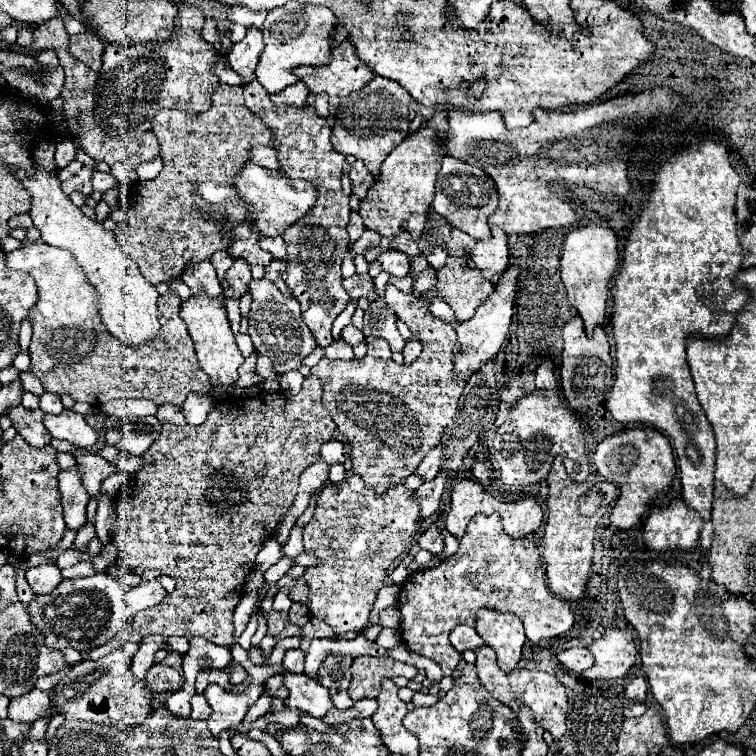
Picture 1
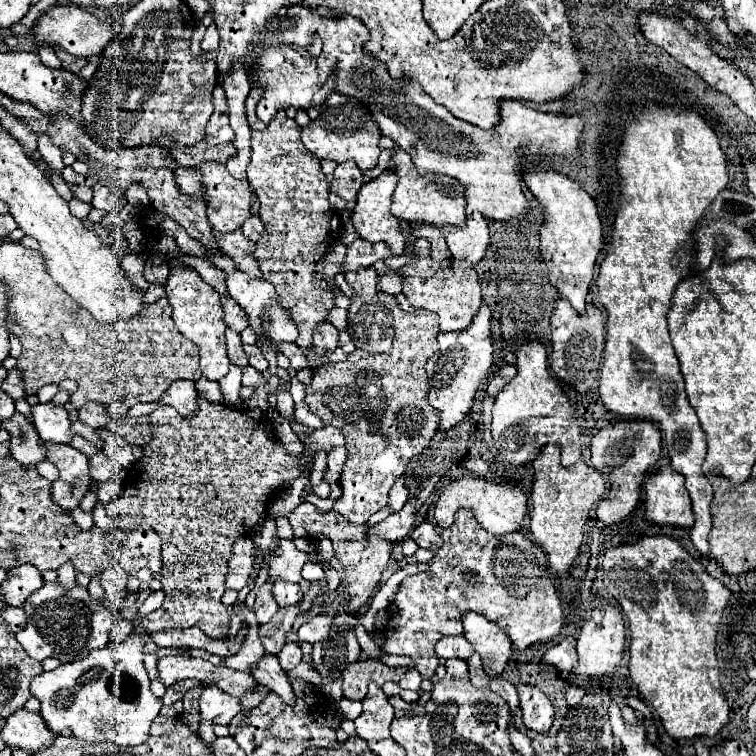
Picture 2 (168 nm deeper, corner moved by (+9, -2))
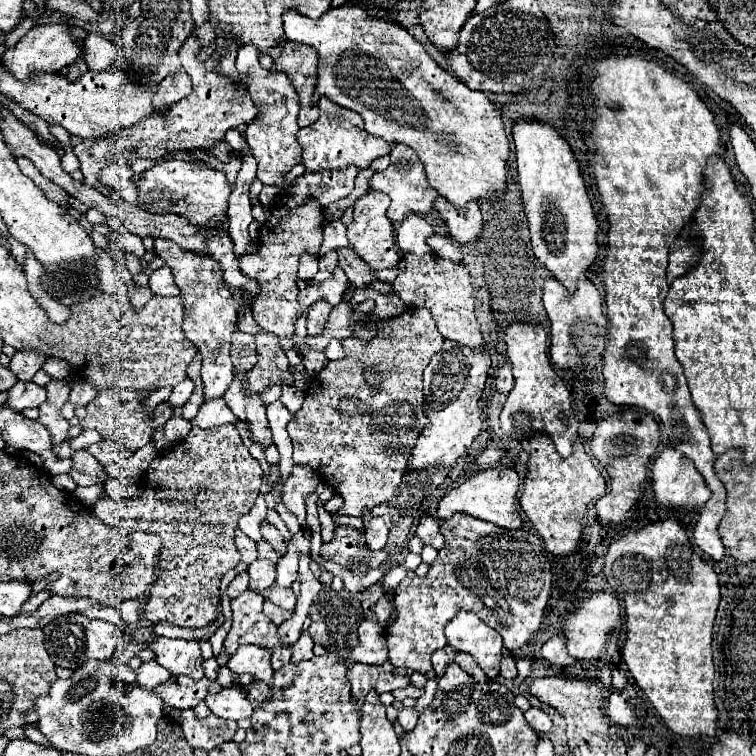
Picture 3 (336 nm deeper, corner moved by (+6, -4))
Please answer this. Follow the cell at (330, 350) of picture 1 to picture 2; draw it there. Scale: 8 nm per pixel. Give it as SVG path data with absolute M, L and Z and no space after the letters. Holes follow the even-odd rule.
M324 320L320 326L316 326L316 336L312 340L314 348L320 350L320 352L326 352L326 350L334 350L336 348L336 342L338 342L338 330L328 322Z

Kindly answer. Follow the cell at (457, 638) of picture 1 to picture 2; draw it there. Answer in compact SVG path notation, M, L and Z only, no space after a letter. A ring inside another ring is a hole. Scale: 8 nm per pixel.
M448 636L448 638L442 638L438 644L436 644L436 656L438 658L470 658L474 652L474 648L470 646L470 642L464 638L464 636Z

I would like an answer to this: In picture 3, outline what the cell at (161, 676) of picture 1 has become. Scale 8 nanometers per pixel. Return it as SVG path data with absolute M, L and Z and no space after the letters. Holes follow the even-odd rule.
M173 676L171 680L167 680L167 684L163 684L163 688L155 688L163 702L178 709L192 709L201 700L205 700L205 696L219 690L221 686L215 680L193 680L189 676Z

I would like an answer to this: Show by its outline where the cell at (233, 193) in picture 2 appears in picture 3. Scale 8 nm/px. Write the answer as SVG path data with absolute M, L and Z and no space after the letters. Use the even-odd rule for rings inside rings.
M169 160L153 166L151 170L133 176L139 190L139 204L153 214L181 214L189 218L191 224L205 226L207 222L227 218L227 200L231 194L231 184L221 170L215 170L203 162Z

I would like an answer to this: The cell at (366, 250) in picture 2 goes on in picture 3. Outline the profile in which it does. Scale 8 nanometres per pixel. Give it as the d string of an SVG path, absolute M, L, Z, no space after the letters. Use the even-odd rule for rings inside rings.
M337 264L333 270L319 270L305 290L301 290L301 312L305 312L313 302L327 300L331 306L339 304L343 298L343 292L347 290L347 274Z

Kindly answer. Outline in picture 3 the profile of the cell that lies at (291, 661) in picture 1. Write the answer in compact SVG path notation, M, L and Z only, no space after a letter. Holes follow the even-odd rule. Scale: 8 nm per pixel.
M303 632L301 638L291 646L291 662L301 662L301 660L309 660L313 658L313 640L309 636L309 632Z

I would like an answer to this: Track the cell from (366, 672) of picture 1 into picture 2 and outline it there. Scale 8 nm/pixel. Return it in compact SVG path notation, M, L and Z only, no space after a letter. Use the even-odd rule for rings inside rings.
M356 660L342 672L344 698L362 700L370 682L376 682L378 686L384 682L398 682L404 672L406 668L390 668L378 660Z

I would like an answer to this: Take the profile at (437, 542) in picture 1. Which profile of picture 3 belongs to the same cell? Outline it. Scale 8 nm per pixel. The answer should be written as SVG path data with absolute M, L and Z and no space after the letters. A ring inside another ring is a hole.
M423 516L419 520L419 526L417 526L417 532L415 532L423 544L427 546L433 546L435 550L441 550L445 546L445 536L439 532L439 522L431 516Z

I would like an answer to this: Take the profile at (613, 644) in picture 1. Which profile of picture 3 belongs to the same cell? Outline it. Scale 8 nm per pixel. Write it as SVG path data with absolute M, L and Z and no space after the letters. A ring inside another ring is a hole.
M597 592L589 600L581 602L573 616L567 618L565 624L565 638L567 638L567 650L577 660L599 660L601 652L605 650L605 644L609 636L615 632L615 628L621 626L621 604L619 598L607 592Z

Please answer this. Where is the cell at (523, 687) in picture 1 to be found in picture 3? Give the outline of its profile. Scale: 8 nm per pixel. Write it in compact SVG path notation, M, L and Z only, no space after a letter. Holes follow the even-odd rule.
M529 708L525 712L525 720L537 734L545 734L545 732L551 730L551 718L541 708Z

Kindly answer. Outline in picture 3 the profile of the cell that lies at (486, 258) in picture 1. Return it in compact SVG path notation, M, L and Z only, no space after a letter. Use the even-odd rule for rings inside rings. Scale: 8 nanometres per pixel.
M439 196L435 200L435 210L441 214L451 240L459 244L473 244L477 240L477 234L483 228L481 210L477 204L469 204L463 212Z

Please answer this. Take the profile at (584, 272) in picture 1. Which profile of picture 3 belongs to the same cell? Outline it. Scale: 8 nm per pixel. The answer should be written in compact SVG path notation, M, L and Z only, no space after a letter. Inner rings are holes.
M517 122L513 126L513 142L517 150L517 180L529 220L533 254L573 294L577 290L577 280L587 274L599 250L599 224L579 164L567 142L549 124Z

